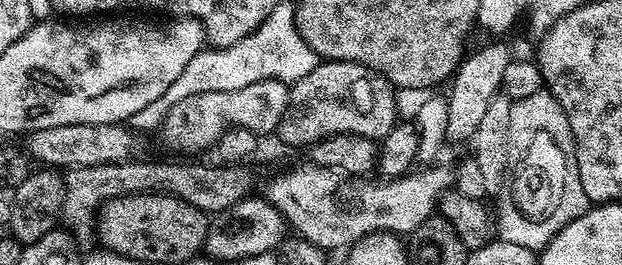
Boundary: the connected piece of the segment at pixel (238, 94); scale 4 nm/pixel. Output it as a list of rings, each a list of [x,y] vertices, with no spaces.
[[[263,79],[234,91],[199,92],[179,101],[166,113],[159,134],[163,142],[186,147],[189,151],[213,147],[231,127],[242,127],[264,137],[268,131],[269,134],[276,132],[288,104],[289,87],[278,79]]]

